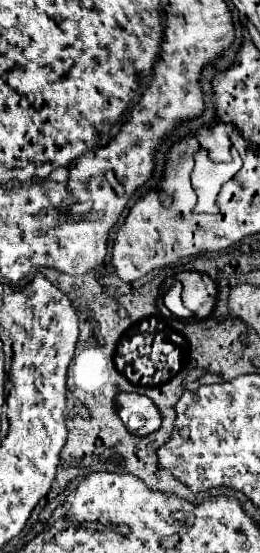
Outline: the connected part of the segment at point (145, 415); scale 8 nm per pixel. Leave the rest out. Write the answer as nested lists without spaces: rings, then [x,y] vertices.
[[[118,393],[116,413],[132,435],[150,435],[162,425],[158,407],[140,393]]]

